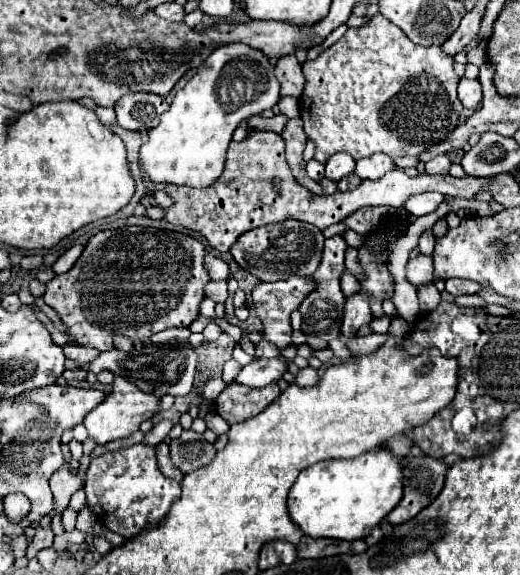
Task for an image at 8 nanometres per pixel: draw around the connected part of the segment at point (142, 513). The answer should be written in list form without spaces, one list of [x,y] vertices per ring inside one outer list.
[[[138,443],[126,449],[106,451],[104,455],[92,459],[84,477],[84,491],[86,507],[96,515],[96,519],[106,529],[130,539],[140,531],[158,525],[168,515],[176,499],[180,499],[182,487],[178,481],[160,473],[156,463],[156,447]]]

